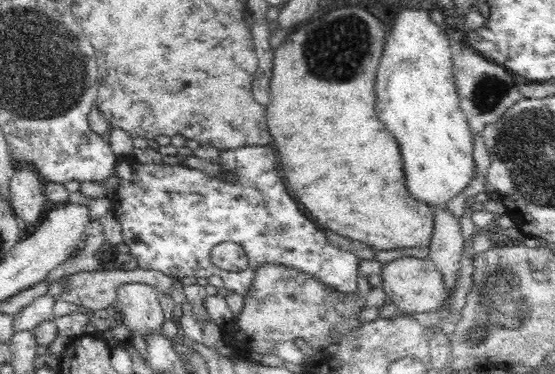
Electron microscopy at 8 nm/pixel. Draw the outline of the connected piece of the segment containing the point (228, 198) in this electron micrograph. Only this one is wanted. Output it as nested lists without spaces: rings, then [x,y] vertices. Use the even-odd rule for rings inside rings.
[[[253,146],[221,151],[220,160],[211,165],[208,174],[188,168],[175,160],[166,160],[161,164],[140,164],[129,157],[115,166],[119,186],[111,198],[114,216],[121,223],[123,243],[129,247],[129,254],[138,262],[139,267],[158,270],[176,279],[185,276],[208,278],[216,274],[223,279],[228,292],[237,292],[245,298],[259,265],[283,264],[313,275],[333,291],[343,294],[358,292],[357,256],[328,243],[325,233],[299,210],[297,202],[287,193],[281,180],[281,168],[277,164],[274,147]],[[227,241],[241,245],[245,251],[248,264],[244,270],[227,271],[211,262],[212,248]]]

